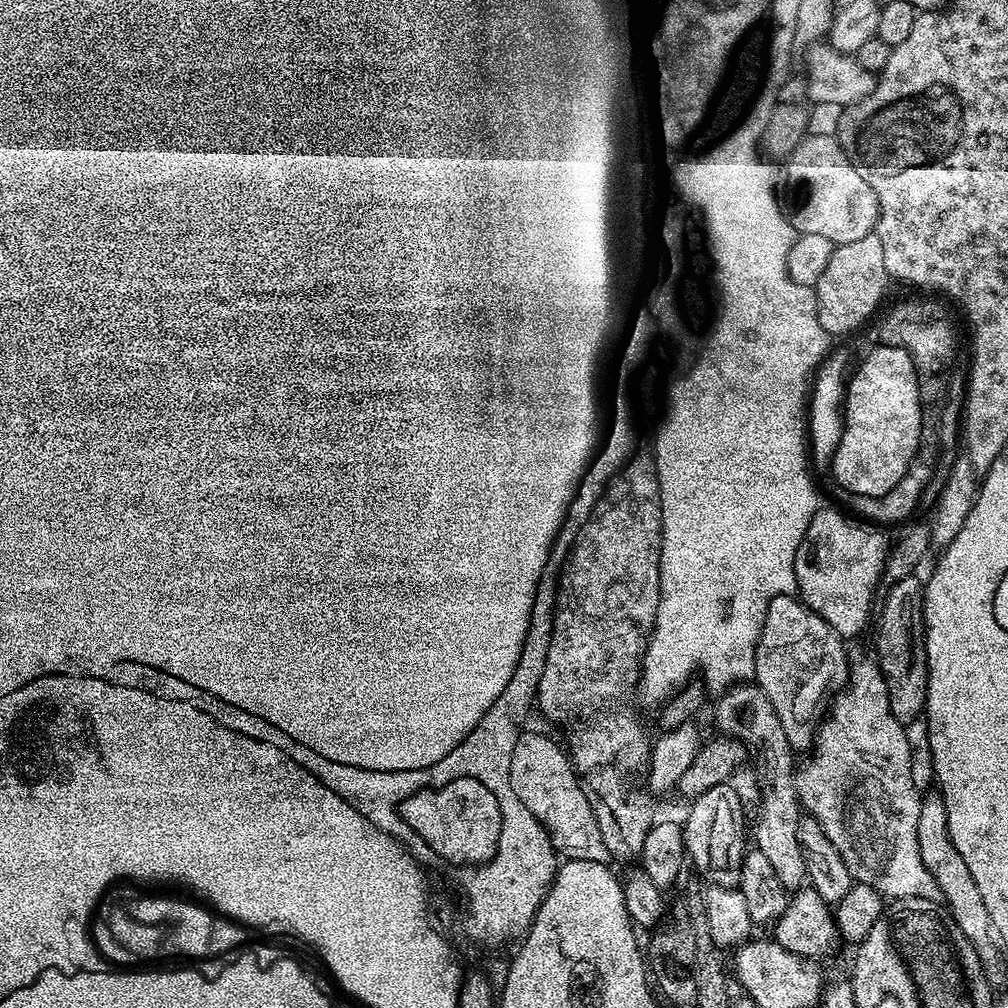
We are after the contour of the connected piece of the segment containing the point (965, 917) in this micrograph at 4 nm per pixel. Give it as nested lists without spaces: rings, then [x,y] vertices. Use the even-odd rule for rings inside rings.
[[[938,794],[925,795],[921,799],[918,810],[918,851],[922,854],[922,862],[926,862],[926,870],[934,874],[937,893],[941,897],[944,895],[943,903],[946,905],[951,923],[956,924],[958,930],[962,930],[964,937],[975,946],[976,952],[980,955],[984,974],[988,977],[988,983],[999,986],[1004,980],[1004,960],[1000,957],[1001,949],[994,943],[992,919],[986,910],[986,902],[982,902],[982,894],[978,894],[974,874],[970,874],[966,862],[962,862],[962,854],[958,854],[950,838],[948,807],[944,805],[944,799]]]

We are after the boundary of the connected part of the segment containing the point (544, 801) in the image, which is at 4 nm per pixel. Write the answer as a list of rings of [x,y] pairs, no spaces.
[[[519,742],[514,746],[514,754],[510,758],[510,774],[516,795],[544,825],[557,853],[568,858],[592,859],[607,865],[613,863],[612,852],[604,841],[605,833],[598,830],[588,793],[585,792],[580,777],[576,775],[574,764],[565,749],[563,752],[556,744]]]

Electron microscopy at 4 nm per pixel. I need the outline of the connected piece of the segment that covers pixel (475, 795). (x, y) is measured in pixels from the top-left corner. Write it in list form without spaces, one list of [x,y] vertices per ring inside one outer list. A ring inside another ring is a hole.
[[[467,777],[468,792],[460,796],[452,796],[444,800],[441,789],[433,791],[433,818],[426,821],[426,827],[437,857],[441,861],[452,860],[464,866],[479,866],[496,855],[496,847],[500,841],[500,800],[490,794],[490,790],[478,782],[478,778]],[[444,812],[456,816],[453,820],[444,821]]]

